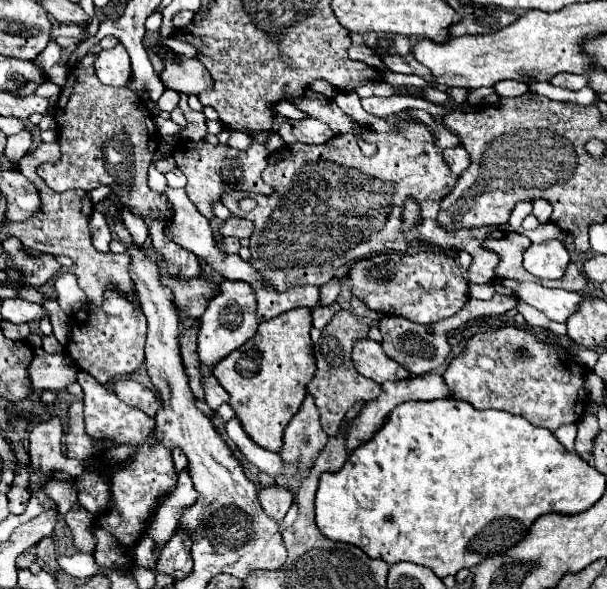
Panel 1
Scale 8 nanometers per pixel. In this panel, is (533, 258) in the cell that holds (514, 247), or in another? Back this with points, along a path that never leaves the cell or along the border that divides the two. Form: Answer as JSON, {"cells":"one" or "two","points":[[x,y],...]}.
{"cells":"two","points":[[531,243],[531,245],[527,248],[527,251],[524,253],[523,266],[532,275],[538,276],[541,280]]}

